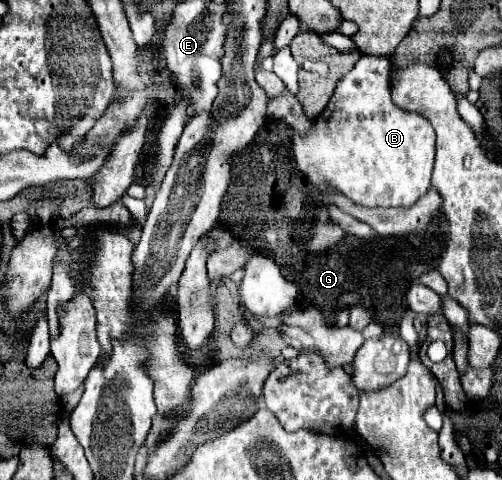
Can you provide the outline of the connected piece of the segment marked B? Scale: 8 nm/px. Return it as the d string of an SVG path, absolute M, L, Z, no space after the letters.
M362 56L356 66L352 68L352 72L348 72L348 76L344 76L340 80L340 84L336 86L336 92L332 94L328 106L324 108L324 112L314 120L314 126L306 132L306 136L292 136L292 148L294 148L294 158L296 158L296 166L298 170L306 176L306 180L310 180L312 184L316 184L320 190L326 190L328 186L336 188L338 192L342 192L344 196L348 196L352 202L360 204L360 206L368 206L368 208L376 208L376 206L412 206L428 188L430 188L430 176L432 176L432 168L434 168L434 130L432 126L428 126L428 120L424 120L424 116L420 114L410 114L410 112L404 112L400 110L392 98L390 98L390 68L392 68L392 62L390 62L390 56Z

